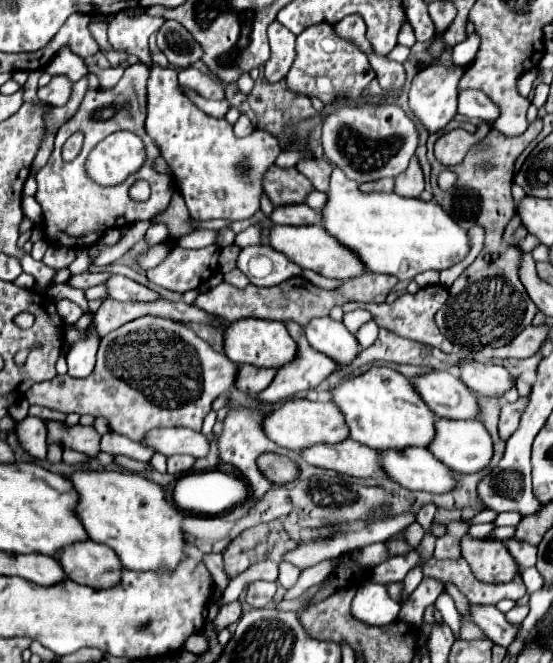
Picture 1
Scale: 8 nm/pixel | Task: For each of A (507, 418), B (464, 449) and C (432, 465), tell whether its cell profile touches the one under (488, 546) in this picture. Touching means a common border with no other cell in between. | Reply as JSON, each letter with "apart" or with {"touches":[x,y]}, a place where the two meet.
{"A":"apart","B":"apart","C":"apart"}

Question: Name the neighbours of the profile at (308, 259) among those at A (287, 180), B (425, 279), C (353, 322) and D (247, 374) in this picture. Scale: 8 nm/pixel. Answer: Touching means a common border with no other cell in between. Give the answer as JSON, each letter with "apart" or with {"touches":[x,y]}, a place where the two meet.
{"A":"apart","B":"apart","C":"apart","D":"apart"}

